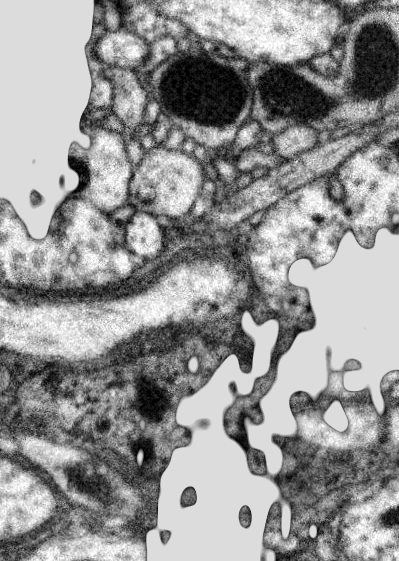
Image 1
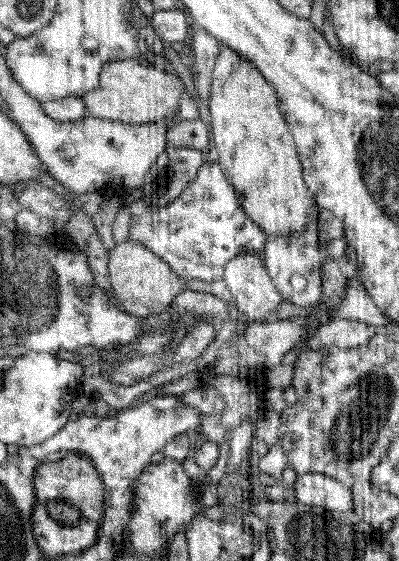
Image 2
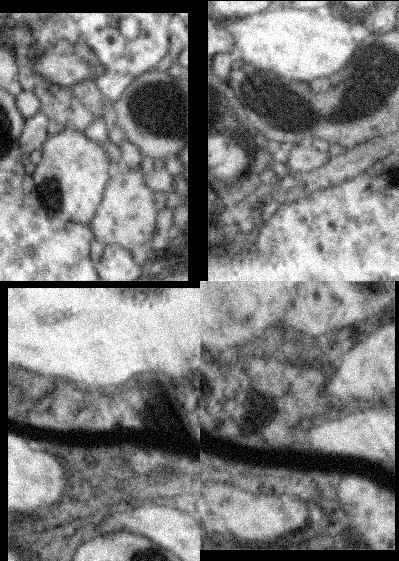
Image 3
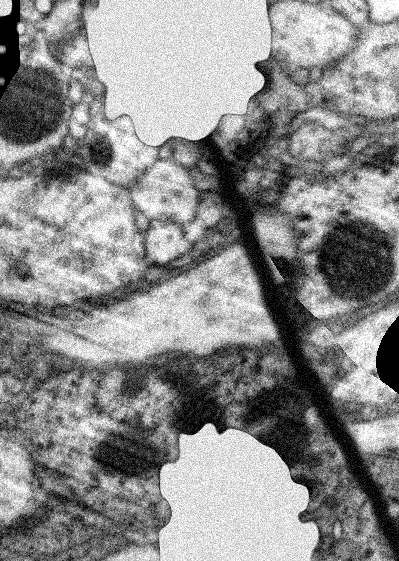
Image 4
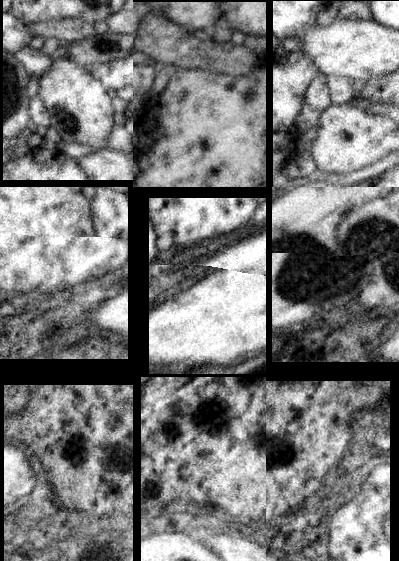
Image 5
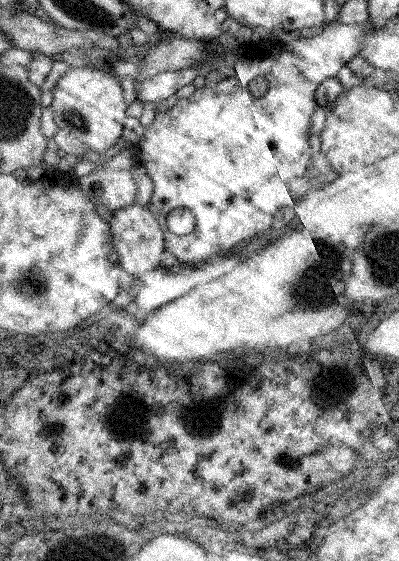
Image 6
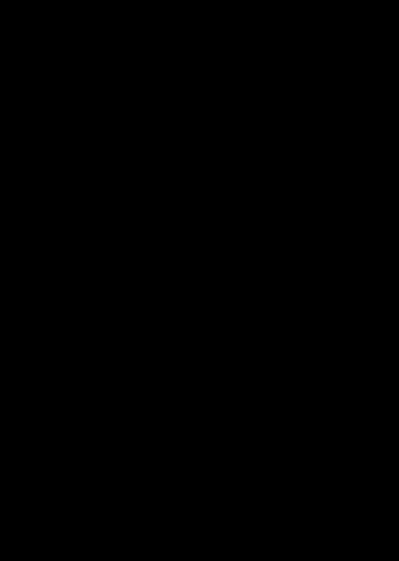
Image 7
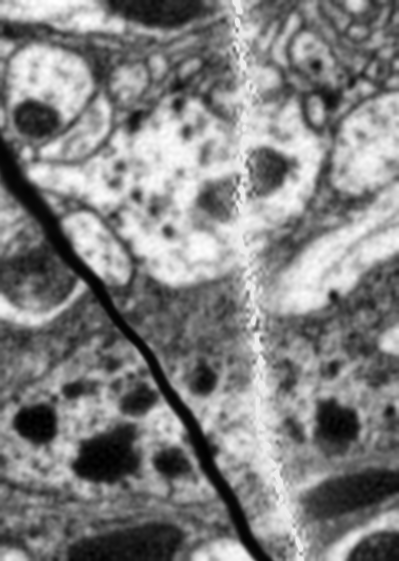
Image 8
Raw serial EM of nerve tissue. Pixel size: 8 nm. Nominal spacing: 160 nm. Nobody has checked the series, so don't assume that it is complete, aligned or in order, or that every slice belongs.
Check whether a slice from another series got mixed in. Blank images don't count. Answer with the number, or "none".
2

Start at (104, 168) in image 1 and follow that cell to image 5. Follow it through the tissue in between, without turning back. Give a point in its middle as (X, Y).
(79, 109)

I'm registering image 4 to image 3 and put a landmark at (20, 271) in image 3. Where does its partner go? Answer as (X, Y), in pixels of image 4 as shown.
(65, 249)

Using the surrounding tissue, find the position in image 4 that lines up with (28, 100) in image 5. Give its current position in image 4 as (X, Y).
(69, 112)

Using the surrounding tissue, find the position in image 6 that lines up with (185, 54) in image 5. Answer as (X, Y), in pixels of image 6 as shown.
(208, 63)

